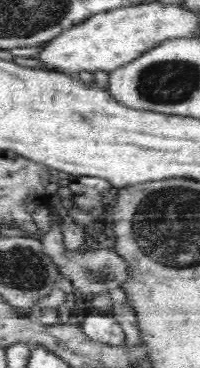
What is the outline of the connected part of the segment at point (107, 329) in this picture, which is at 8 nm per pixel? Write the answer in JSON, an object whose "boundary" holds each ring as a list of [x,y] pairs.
{"boundary":[[[93,311],[82,323],[82,330],[91,339],[108,343],[109,345],[119,345],[124,342],[125,334],[121,329],[117,319],[108,311]]]}

